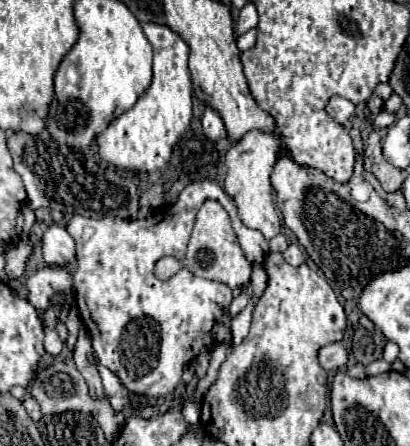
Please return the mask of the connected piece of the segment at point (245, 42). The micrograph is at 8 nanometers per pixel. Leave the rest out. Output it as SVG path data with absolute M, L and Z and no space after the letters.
M251 29L251 31L247 31L239 37L237 45L239 45L241 51L249 51L249 49L255 47L255 41L257 41L257 29Z

